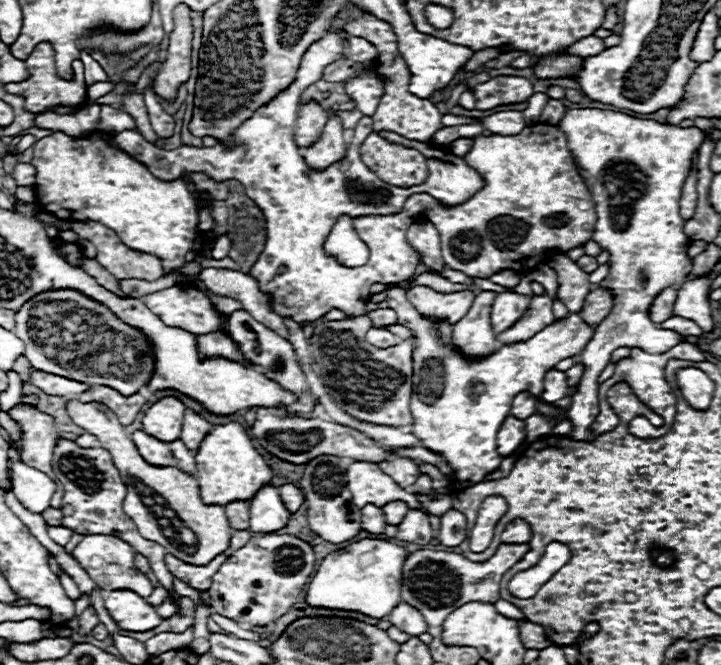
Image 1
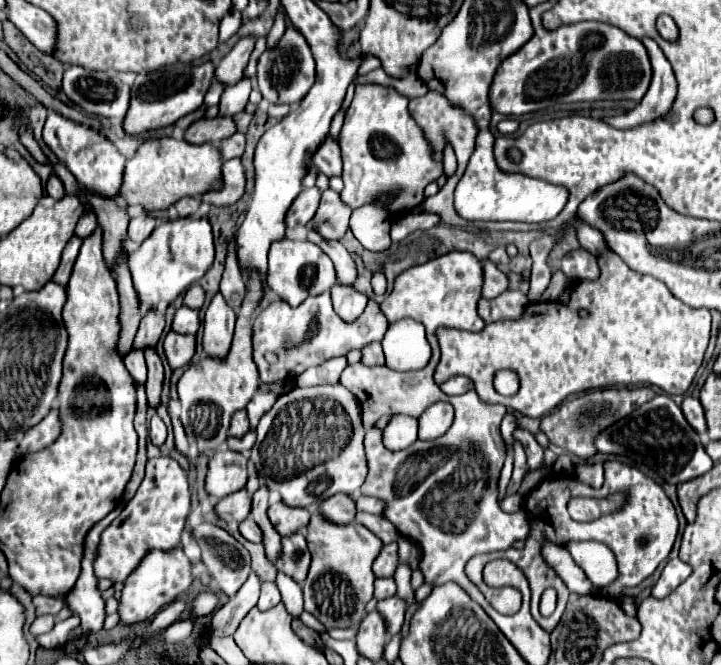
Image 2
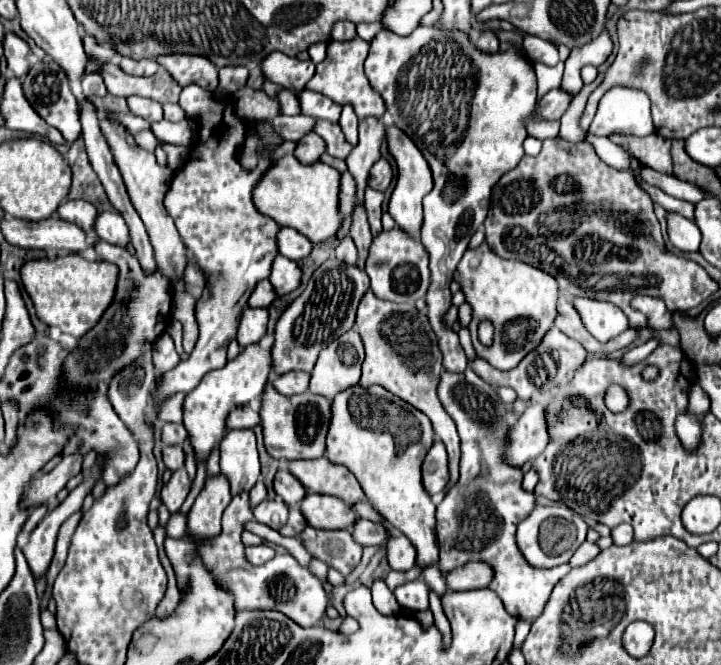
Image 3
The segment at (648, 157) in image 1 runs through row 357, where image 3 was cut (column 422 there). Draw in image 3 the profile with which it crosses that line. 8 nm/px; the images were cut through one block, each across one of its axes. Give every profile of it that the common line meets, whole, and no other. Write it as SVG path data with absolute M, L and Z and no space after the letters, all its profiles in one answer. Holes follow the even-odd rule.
M422 578L398 586L394 590L394 596L398 604L408 610L428 610L428 586Z

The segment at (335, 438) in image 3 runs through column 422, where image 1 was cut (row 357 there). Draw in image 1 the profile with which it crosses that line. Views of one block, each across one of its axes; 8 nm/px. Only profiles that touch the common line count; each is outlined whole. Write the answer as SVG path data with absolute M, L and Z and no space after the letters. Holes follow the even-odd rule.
M390 284L386 302L398 314L398 324L416 332L412 434L424 448L444 456L454 470L454 490L466 490L484 482L486 474L500 466L502 458L496 452L496 434L510 414L514 396L522 390L530 390L532 396L540 398L542 376L560 360L580 354L594 334L594 328L588 328L578 314L570 314L566 320L556 320L528 342L502 346L498 352L478 362L464 362L452 348L452 326L424 320L406 300L404 288Z

